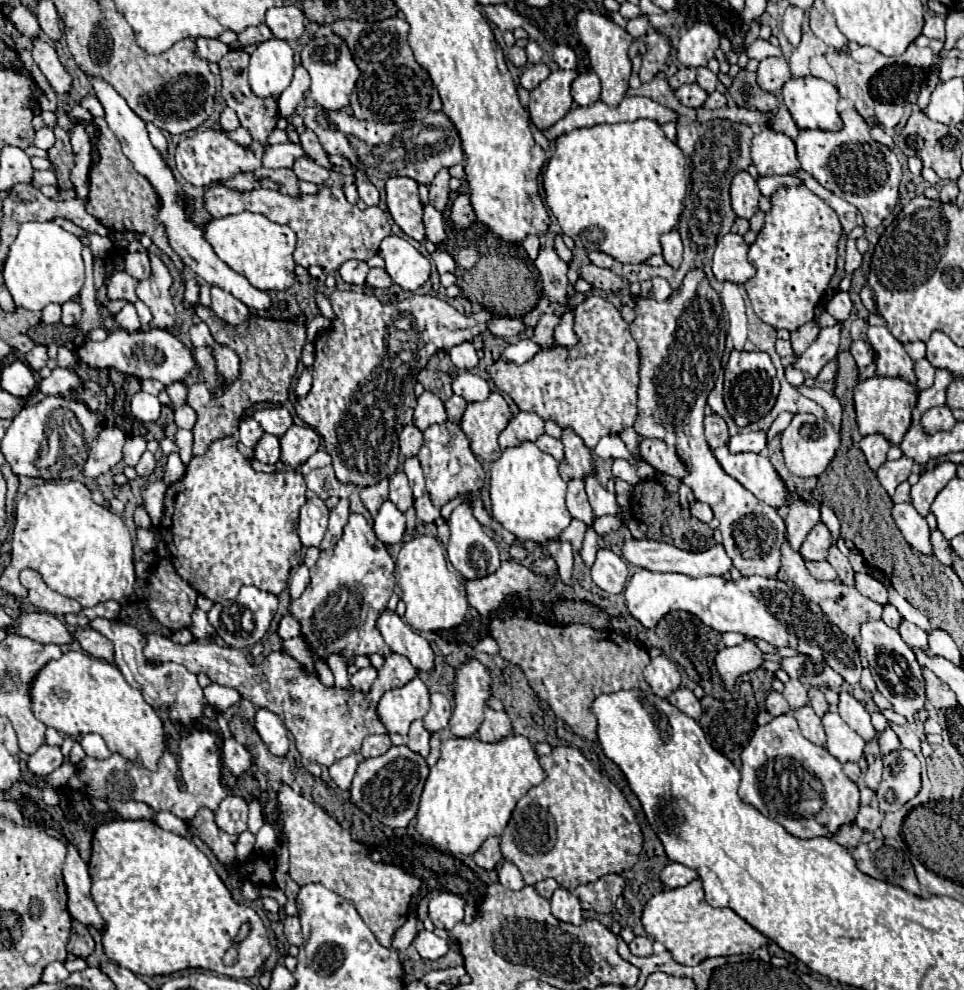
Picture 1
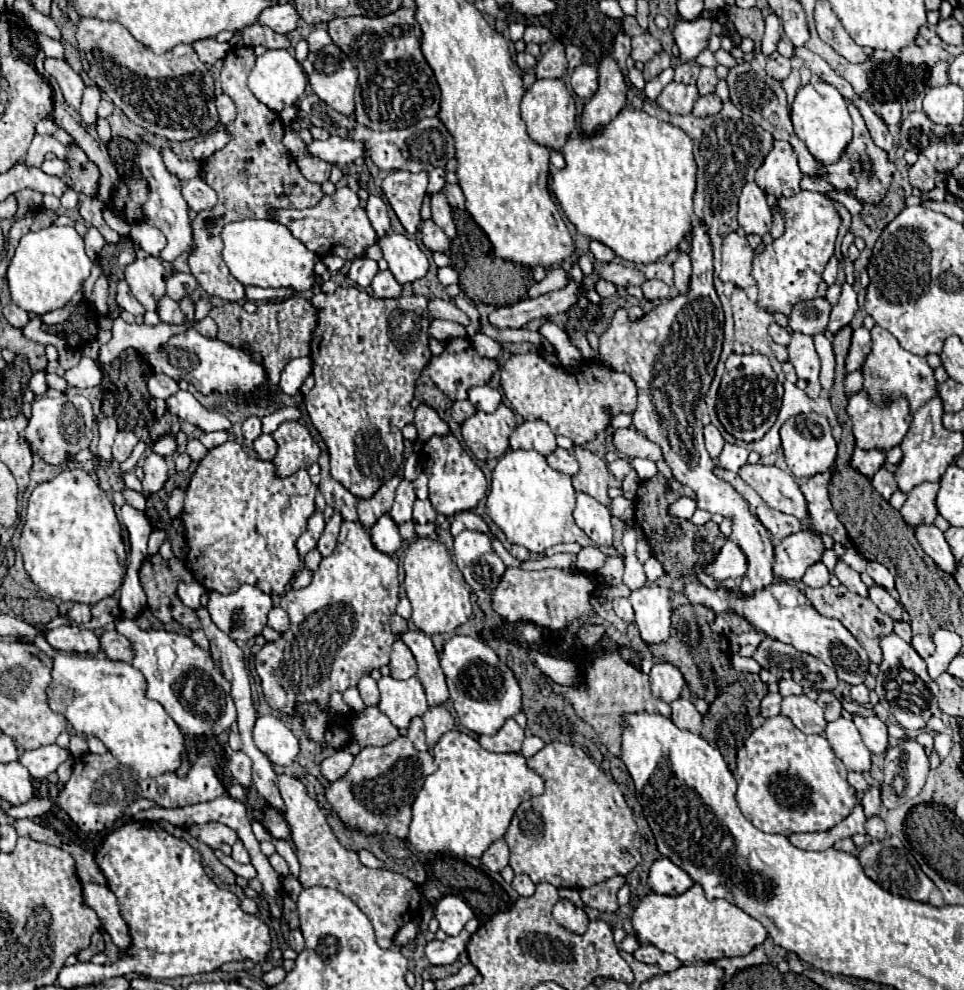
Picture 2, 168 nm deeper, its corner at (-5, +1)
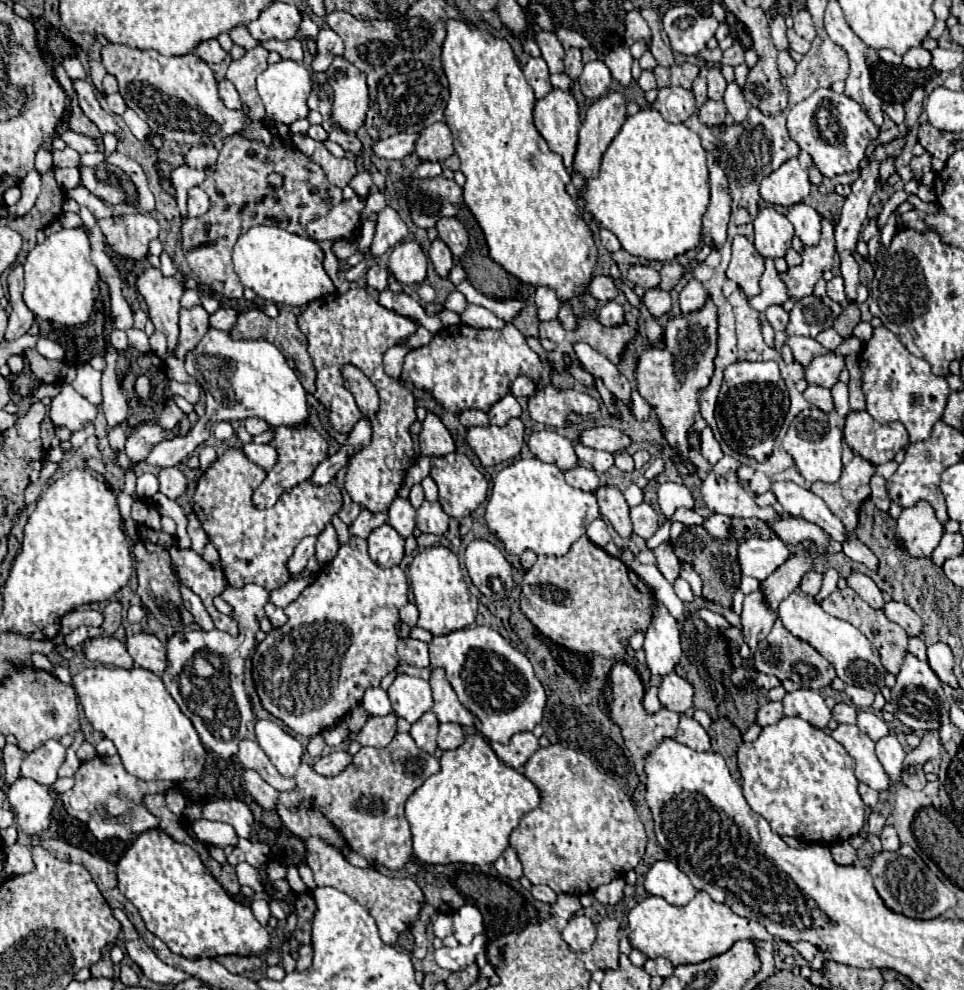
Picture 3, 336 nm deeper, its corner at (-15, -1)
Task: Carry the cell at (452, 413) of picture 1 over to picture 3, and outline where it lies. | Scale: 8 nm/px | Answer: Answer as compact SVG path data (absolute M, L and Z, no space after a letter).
M465 409L465 411L459 415L459 419L461 419L461 425L463 425L463 427L489 425L489 419L487 419L487 415L485 415L483 411L479 411L479 409Z

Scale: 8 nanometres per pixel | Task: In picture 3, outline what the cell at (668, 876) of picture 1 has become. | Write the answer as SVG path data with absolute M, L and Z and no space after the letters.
M657 861L645 877L645 889L651 895L663 897L671 905L687 905L697 889L689 877L671 861Z

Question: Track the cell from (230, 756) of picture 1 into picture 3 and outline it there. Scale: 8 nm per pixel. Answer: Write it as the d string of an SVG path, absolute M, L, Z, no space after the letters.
M397 733L385 749L361 747L347 771L335 777L323 777L303 763L295 775L297 789L291 793L275 791L253 769L243 773L243 781L247 791L263 809L273 809L277 801L295 807L301 805L303 799L311 797L313 805L317 805L317 811L321 811L339 829L353 851L373 863L383 863L387 869L401 869L413 853L411 829L405 819L405 803L425 783L425 779L433 773L439 773L439 769L439 761L433 755L421 751L409 733Z

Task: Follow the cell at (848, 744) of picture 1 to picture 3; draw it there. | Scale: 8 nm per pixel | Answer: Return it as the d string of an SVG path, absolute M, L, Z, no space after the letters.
M841 723L831 733L831 737L839 741L845 747L845 751L855 759L855 765L857 765L855 775L859 781L867 783L875 791L883 791L889 787L887 773L883 771L883 765L875 755L875 741L869 735L859 731L857 725Z

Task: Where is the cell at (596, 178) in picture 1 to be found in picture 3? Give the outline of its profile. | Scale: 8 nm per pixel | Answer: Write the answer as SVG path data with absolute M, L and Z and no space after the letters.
M641 109L627 117L619 135L603 153L599 175L585 179L585 185L577 195L585 203L587 213L591 213L603 229L615 233L627 253L647 261L669 263L685 251L695 249L701 241L701 217L709 205L707 151L703 149L699 135L683 123L669 123L655 109Z

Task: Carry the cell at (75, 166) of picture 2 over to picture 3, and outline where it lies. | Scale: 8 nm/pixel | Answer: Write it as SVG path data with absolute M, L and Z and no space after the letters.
M99 163L97 167L81 167L81 185L111 205L123 203L133 191L133 183L129 181L127 173L109 163Z

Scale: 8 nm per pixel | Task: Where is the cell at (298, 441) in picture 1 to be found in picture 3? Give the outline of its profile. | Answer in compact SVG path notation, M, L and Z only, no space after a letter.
M283 425L283 427L277 427L275 429L275 437L271 439L269 445L273 445L277 449L279 459L277 459L275 467L267 473L267 479L253 493L253 503L259 509L273 507L277 497L283 491L295 487L301 481L307 481L313 475L315 467L327 457L327 441L311 425L291 425L291 427Z

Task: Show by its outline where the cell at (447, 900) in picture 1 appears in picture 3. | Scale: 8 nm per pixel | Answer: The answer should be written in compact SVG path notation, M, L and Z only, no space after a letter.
M463 905L453 913L453 935L461 945L471 943L471 939L483 933L483 917L475 905Z

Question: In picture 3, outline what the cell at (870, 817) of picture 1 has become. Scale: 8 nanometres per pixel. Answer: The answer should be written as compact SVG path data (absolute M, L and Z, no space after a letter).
M887 825L887 827L883 827L883 831L881 831L881 843L883 843L883 849L887 849L887 851L897 851L899 849L899 837L897 837L897 831L895 831L895 827L891 827L891 825Z

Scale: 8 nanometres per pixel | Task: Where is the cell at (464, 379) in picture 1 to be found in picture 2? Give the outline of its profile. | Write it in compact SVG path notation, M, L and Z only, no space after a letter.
M481 385L481 387L469 389L469 401L475 405L475 409L493 413L501 403L501 393L489 385Z

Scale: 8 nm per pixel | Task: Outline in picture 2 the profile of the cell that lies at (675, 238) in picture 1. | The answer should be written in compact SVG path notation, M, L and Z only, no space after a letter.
M681 253L679 259L673 263L675 269L675 293L687 293L689 291L689 277L691 277L691 261L687 253Z

